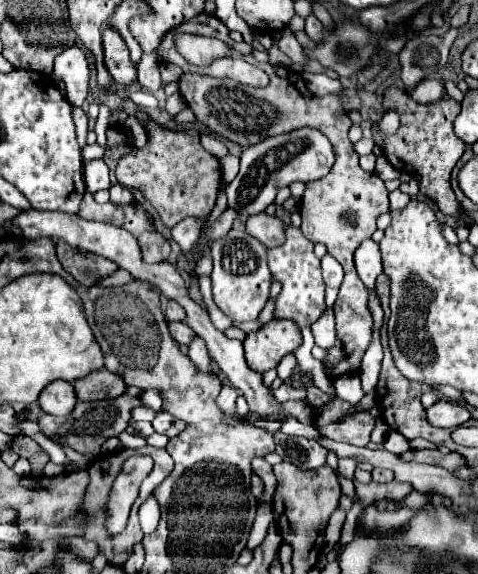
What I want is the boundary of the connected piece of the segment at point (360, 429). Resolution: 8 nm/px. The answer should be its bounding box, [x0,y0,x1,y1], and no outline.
[315,413,375,447]

